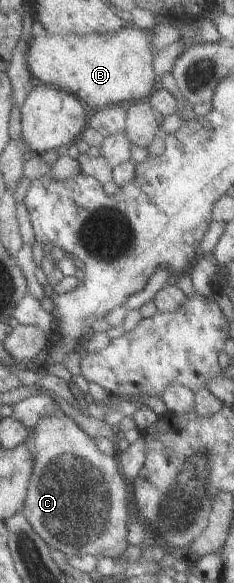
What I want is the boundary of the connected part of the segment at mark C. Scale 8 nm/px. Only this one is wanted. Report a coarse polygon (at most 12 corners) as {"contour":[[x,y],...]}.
{"contour":[[57,408],[28,430],[20,511],[48,548],[114,560],[125,480]]}

